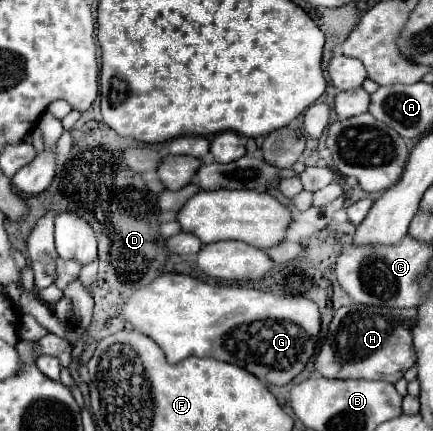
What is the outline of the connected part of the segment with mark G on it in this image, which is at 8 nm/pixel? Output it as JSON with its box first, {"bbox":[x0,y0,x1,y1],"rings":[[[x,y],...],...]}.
{"bbox":[124,273,320,385],"rings":[[[166,273],[156,277],[150,285],[132,293],[124,305],[124,317],[134,329],[154,339],[166,353],[168,363],[178,363],[190,355],[212,357],[224,363],[238,365],[256,375],[266,385],[288,385],[314,355],[320,337],[320,309],[306,297],[282,297],[270,291],[246,289],[238,285],[212,285],[190,275]]]}

